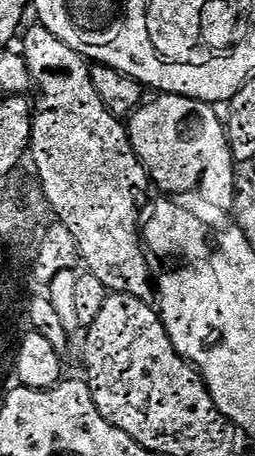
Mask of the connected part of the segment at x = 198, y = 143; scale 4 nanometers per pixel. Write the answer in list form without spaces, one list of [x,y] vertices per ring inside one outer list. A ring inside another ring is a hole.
[[[169,94],[169,100],[165,100],[165,112],[145,112],[143,120],[135,120],[132,117],[128,119],[127,129],[129,131],[129,139],[133,145],[133,151],[139,156],[139,160],[149,171],[150,179],[157,180],[157,177],[161,174],[161,186],[165,190],[170,190],[173,194],[189,194],[197,185],[201,182],[201,202],[205,206],[210,206],[213,210],[229,210],[232,211],[235,206],[235,199],[237,197],[237,184],[235,181],[235,163],[233,160],[233,151],[229,148],[229,136],[227,133],[227,126],[224,121],[221,122],[217,119],[217,114],[212,105],[208,102],[201,102],[198,98],[184,98],[177,94],[177,100],[171,100],[171,94]]]

